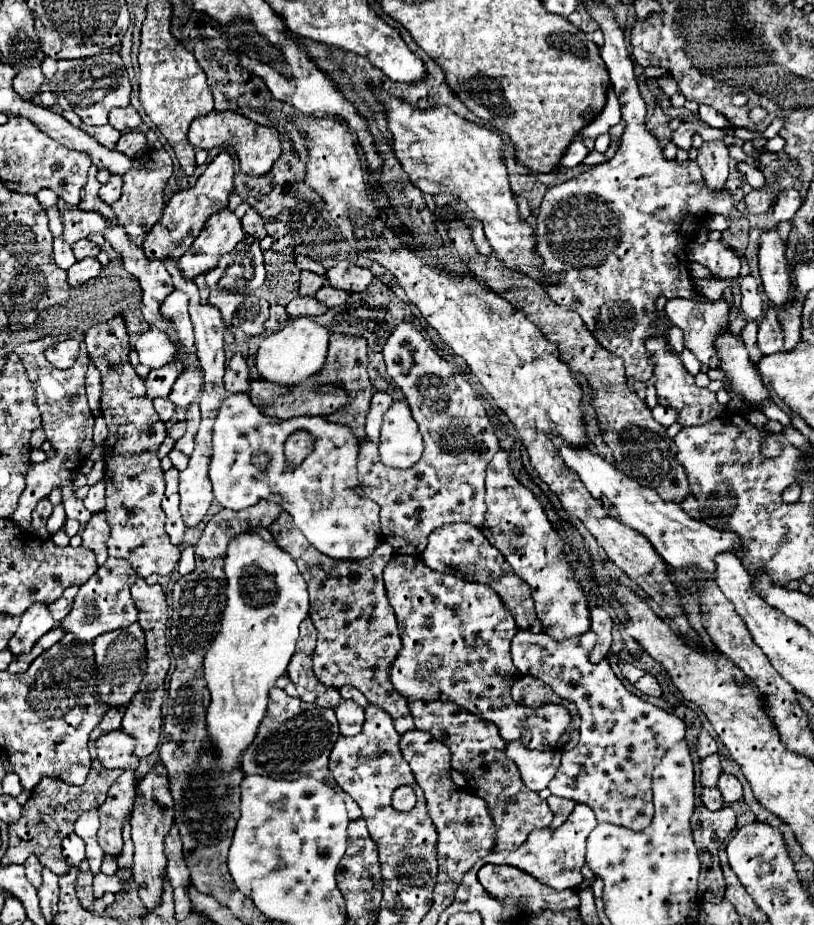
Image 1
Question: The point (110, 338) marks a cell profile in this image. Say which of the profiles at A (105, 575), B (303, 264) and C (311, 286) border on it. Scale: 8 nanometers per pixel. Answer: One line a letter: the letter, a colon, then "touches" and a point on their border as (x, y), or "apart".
A: touches (126, 560)
B: apart
C: apart

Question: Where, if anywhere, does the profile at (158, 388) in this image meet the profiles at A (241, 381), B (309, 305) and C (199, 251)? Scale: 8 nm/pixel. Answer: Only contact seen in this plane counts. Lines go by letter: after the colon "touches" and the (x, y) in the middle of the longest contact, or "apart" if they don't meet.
A: apart
B: apart
C: apart

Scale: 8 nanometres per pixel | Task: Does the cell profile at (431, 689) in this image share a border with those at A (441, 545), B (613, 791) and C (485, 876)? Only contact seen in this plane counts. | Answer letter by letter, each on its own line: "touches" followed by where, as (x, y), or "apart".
A: touches (474, 582)
B: touches (530, 748)
C: apart

